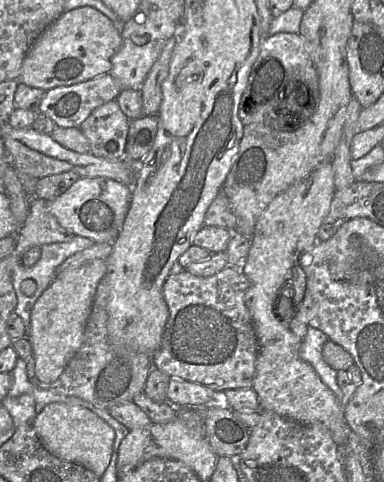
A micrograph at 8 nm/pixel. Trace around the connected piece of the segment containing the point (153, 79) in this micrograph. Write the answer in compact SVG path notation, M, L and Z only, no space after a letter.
M176 34L167 40L160 56L140 87L143 116L154 116L160 109L162 102L162 84L168 75L173 49L178 42L178 38L179 35Z

